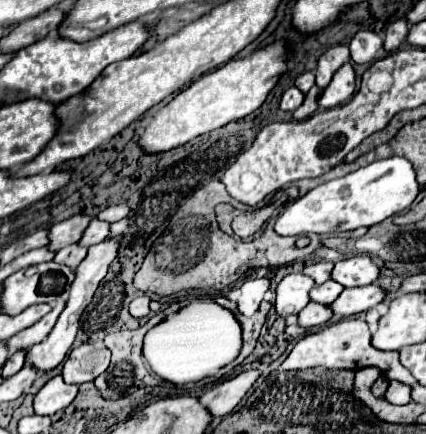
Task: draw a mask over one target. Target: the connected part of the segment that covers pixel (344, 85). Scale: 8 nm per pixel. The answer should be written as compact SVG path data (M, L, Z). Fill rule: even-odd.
M350 63L342 65L342 69L338 69L338 73L334 73L330 85L322 91L318 103L322 109L332 109L338 107L342 103L346 103L352 93L354 93L356 85L354 85L354 69Z

